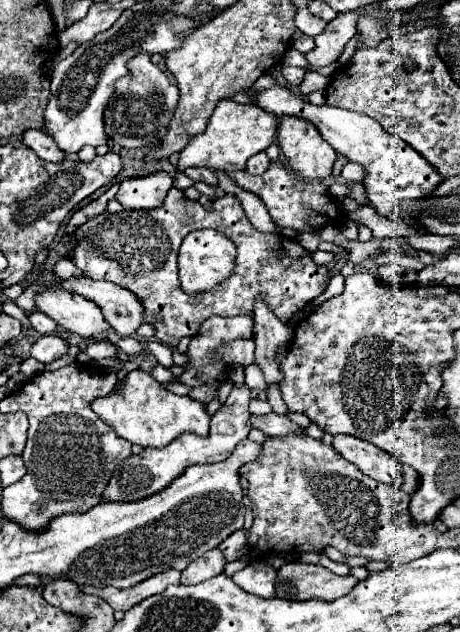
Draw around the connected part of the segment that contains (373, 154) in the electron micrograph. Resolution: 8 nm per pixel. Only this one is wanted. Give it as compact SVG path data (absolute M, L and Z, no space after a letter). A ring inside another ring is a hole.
M274 84L260 92L252 92L252 90L246 90L246 92L250 94L250 100L254 104L258 104L260 108L264 108L276 116L298 116L298 118L308 120L310 124L314 124L318 128L320 136L338 154L344 154L344 156L348 156L348 160L362 164L366 170L364 186L368 192L368 200L376 208L376 212L382 216L392 216L392 214L404 216L402 208L406 208L406 206L414 204L418 198L426 196L442 180L436 176L436 170L416 150L412 150L408 144L404 144L404 140L400 140L398 136L392 136L390 132L386 132L376 120L372 120L368 116L348 112L342 108L314 106L314 104L302 100L300 96L292 94L286 86L280 86L280 84ZM406 190L420 190L416 194L418 198L408 200Z

